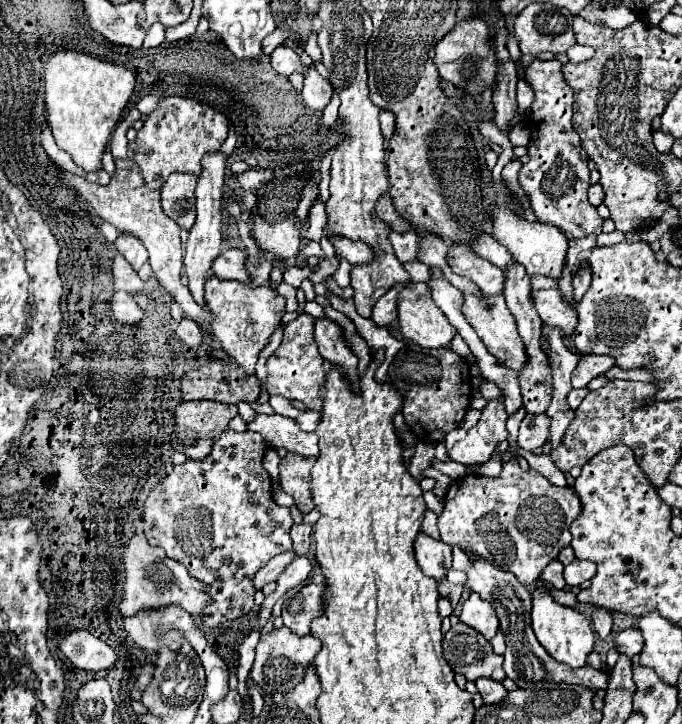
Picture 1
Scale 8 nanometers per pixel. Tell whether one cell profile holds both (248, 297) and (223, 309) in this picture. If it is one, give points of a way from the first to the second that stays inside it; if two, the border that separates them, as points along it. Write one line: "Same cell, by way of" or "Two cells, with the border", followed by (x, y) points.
Same cell, by way of (236, 304)

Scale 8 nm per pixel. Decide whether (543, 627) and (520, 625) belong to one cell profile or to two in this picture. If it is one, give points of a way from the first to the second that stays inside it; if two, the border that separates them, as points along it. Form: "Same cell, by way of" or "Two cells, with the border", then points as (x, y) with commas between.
Two cells, with the border (531, 594), (531, 627), (538, 642), (551, 654), (553, 659), (559, 660), (561, 663), (575, 669), (587, 665)

